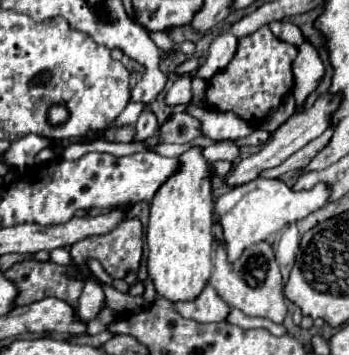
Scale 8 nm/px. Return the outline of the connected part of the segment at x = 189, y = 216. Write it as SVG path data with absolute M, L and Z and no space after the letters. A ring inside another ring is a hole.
M201 147L185 151L179 161L179 171L161 185L151 201L147 225L147 273L157 297L171 303L197 299L213 269L213 193L209 163L203 159Z

